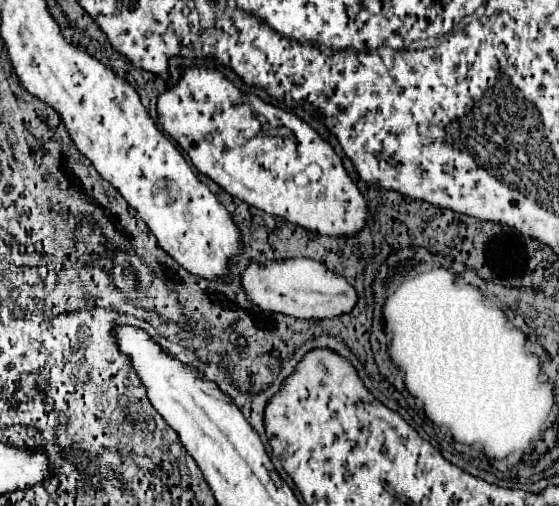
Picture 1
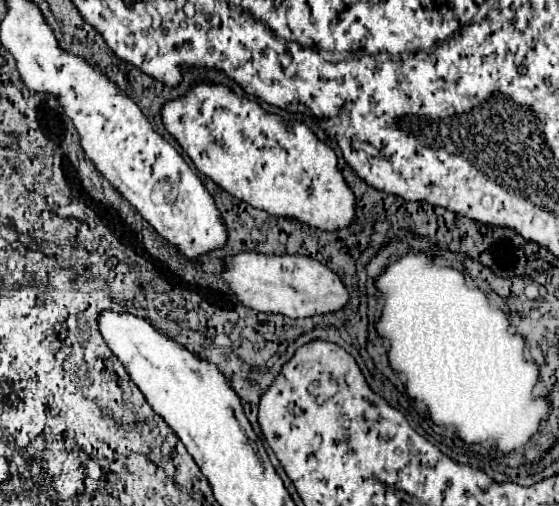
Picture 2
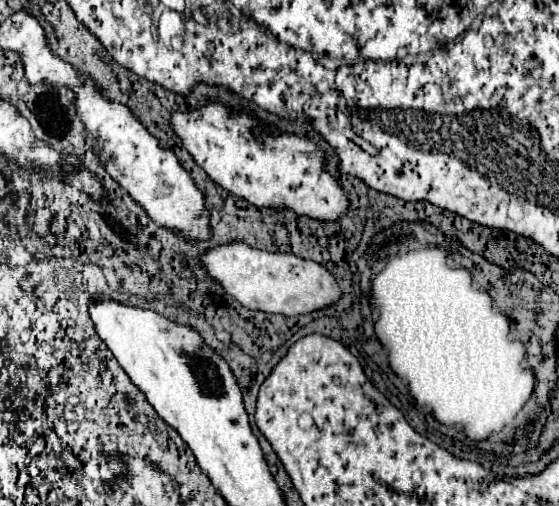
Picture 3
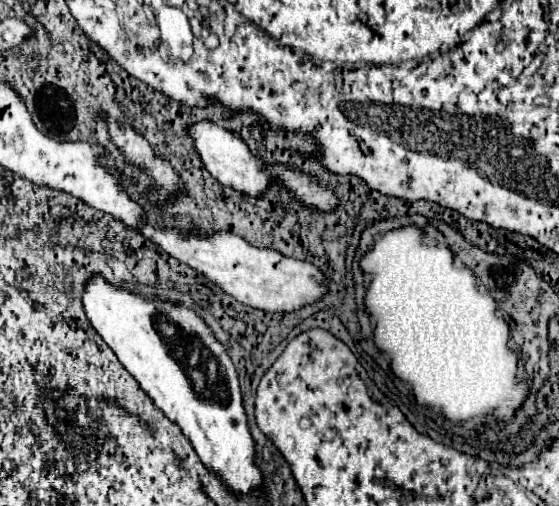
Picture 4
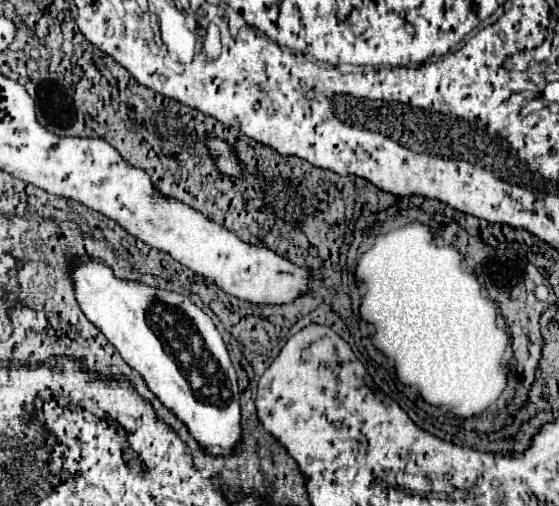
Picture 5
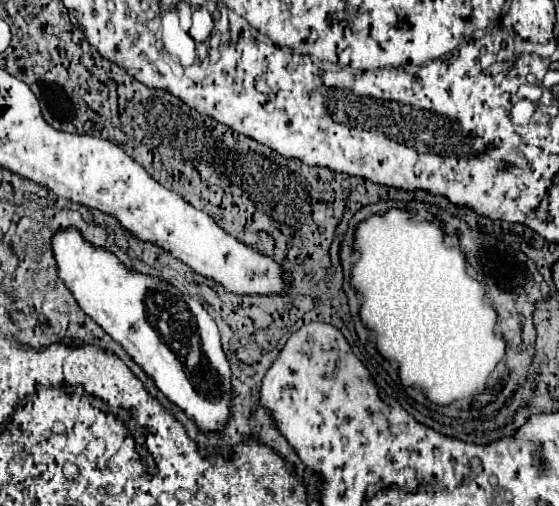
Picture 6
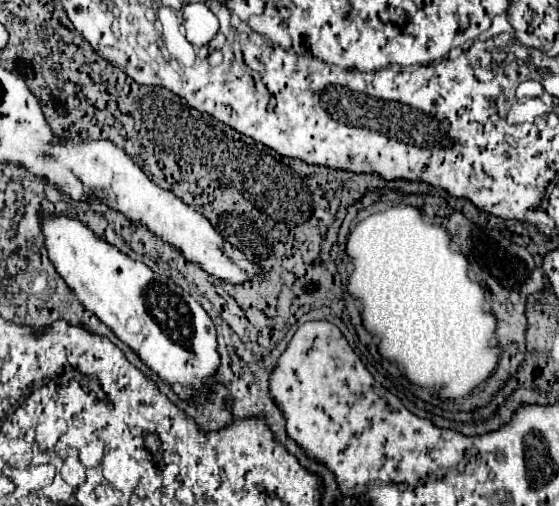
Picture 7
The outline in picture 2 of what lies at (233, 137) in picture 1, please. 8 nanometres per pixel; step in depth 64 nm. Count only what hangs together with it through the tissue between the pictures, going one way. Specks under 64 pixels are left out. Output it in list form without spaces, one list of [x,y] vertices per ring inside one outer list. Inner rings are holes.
[[[208,82],[196,84],[188,96],[168,102],[162,108],[162,120],[166,130],[178,140],[200,172],[250,206],[268,214],[296,218],[320,230],[338,230],[354,220],[356,198],[338,172],[336,154],[330,146],[320,142],[306,124],[288,124],[280,116],[264,112],[256,102],[236,96],[226,86],[214,86]]]

